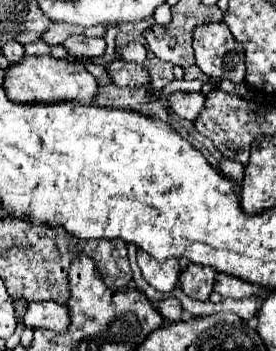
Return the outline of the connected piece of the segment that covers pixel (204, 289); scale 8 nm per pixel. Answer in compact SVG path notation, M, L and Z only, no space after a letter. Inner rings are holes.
M191 263L187 267L185 273L181 273L181 281L183 281L183 291L199 301L207 301L211 291L213 291L213 283L215 283L215 275L217 271L205 265L197 265Z

